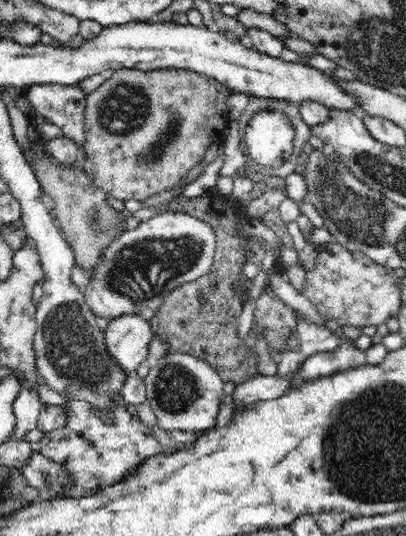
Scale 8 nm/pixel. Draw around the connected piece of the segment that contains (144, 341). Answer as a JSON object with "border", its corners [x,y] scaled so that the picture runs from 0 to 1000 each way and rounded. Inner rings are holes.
{"border":[[[313,584],[261,603],[261,638],[271,664],[300,690],[333,694],[365,670],[367,647],[382,629],[367,595],[335,584]]]}

